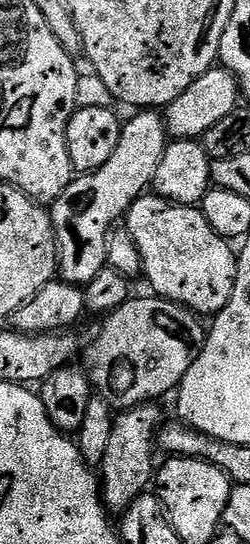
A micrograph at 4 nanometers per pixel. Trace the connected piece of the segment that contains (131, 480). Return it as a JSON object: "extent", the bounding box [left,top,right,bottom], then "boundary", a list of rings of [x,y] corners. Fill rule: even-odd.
{"extent":[98,402,162,517],"boundary":[[[155,402],[141,403],[139,407],[121,410],[114,418],[114,433],[110,433],[106,453],[98,468],[100,497],[109,516],[120,517],[139,495],[153,486],[157,460],[152,460],[152,450],[158,447],[158,432],[162,426],[160,411]]]}

